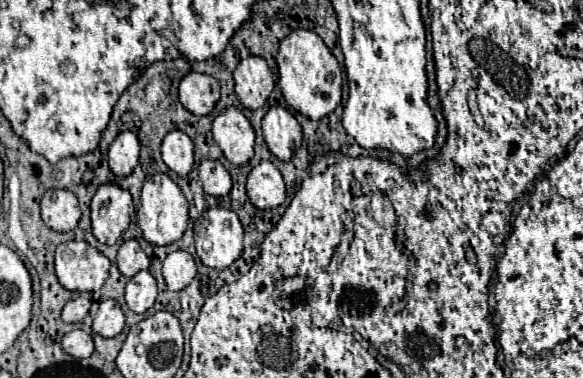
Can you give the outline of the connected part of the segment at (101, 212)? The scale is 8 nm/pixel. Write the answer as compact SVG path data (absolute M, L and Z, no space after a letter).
M108 182L92 198L92 230L100 242L116 244L134 216L134 202L128 190Z

